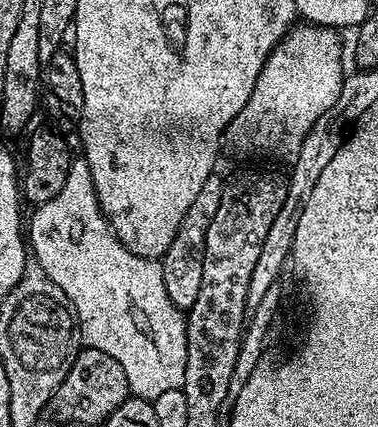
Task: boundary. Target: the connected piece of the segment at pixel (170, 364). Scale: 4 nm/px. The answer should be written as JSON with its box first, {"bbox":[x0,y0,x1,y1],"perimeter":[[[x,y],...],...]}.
{"bbox":[27,160,186,399],"perimeter":[[[74,160],[71,168],[67,172],[67,184],[63,184],[63,188],[51,200],[40,203],[36,207],[37,210],[33,214],[33,219],[27,222],[27,244],[31,249],[31,254],[37,257],[36,265],[45,273],[45,276],[54,282],[59,288],[63,288],[65,295],[69,297],[69,305],[73,307],[73,313],[77,315],[77,324],[79,333],[83,339],[84,345],[91,350],[99,352],[107,352],[107,356],[111,356],[115,360],[119,360],[119,368],[123,368],[123,372],[127,376],[127,384],[129,385],[129,393],[134,398],[155,399],[162,392],[171,392],[172,390],[180,390],[183,386],[183,378],[179,373],[179,340],[185,336],[185,320],[186,315],[178,309],[176,305],[167,296],[167,290],[163,284],[163,272],[161,271],[161,263],[156,258],[143,258],[131,252],[123,245],[115,236],[115,232],[109,226],[109,219],[105,218],[101,212],[101,205],[97,199],[95,192],[95,184],[91,180],[91,168],[83,160]]]}

